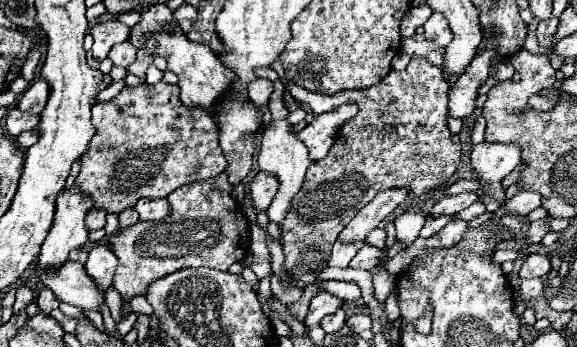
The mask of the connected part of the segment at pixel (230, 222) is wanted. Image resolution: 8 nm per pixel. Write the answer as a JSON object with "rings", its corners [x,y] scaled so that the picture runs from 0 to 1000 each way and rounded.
{"rings":[[[393,501],[317,536],[296,553],[300,611],[282,640],[237,640],[185,686],[189,715],[206,749],[196,824],[210,841],[213,865],[227,865],[231,847],[251,847],[269,801],[314,772],[359,767],[390,784],[400,761],[421,755],[432,726],[432,640],[400,553],[404,536],[393,524]]]}

